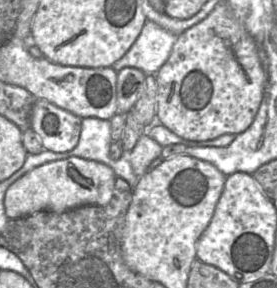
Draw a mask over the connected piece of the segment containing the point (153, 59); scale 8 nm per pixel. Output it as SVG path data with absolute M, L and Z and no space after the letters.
M146 20L134 43L111 67L116 72L133 67L146 75L155 75L169 58L176 39L176 35Z

